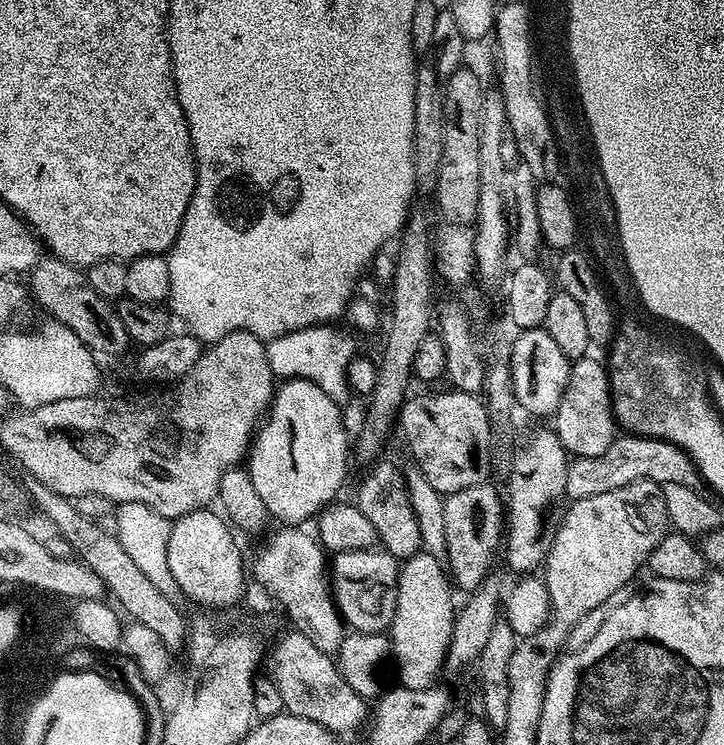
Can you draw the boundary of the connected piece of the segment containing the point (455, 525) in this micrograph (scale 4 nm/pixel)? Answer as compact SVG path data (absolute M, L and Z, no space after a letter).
M492 482L472 485L443 497L446 522L447 571L457 589L475 592L492 572L492 552L499 553L506 532L506 504Z

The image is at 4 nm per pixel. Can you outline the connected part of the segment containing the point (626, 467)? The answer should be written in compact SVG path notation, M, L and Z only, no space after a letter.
M617 435L606 454L594 458L575 457L568 465L566 497L569 501L594 498L594 494L606 494L606 490L618 490L639 480L649 480L658 485L686 486L694 494L708 496L708 483L700 476L696 464L678 447L653 436Z

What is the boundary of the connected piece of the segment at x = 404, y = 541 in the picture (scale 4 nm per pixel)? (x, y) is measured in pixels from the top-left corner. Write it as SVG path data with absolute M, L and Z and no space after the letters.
M384 460L376 464L360 480L360 489L356 492L354 503L357 508L370 518L374 525L376 539L383 551L391 554L398 561L409 560L421 551L418 520L411 506L408 482L403 471L399 472L390 461Z

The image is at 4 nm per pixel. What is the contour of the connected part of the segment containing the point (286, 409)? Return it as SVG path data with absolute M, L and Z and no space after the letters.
M286 380L277 387L273 397L272 406L268 410L266 419L259 425L258 431L255 433L254 439L250 445L250 451L246 457L246 469L253 480L253 484L258 495L265 502L266 510L269 517L273 521L278 521L281 525L304 526L307 525L308 519L319 517L320 513L337 499L336 496L340 492L340 487L344 484L344 479L348 476L348 432L344 429L344 416L341 405L334 402L334 398L330 398L330 394L326 394L319 386L314 386L314 382L309 380Z

